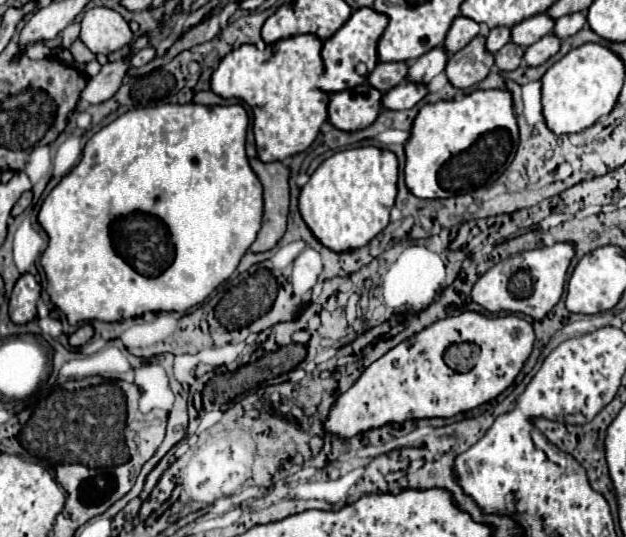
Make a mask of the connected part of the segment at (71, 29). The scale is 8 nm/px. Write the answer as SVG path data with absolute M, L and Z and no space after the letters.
M71 23L71 25L67 25L67 29L63 29L63 31L61 31L63 47L71 47L71 43L79 37L79 31L81 31L79 23Z

